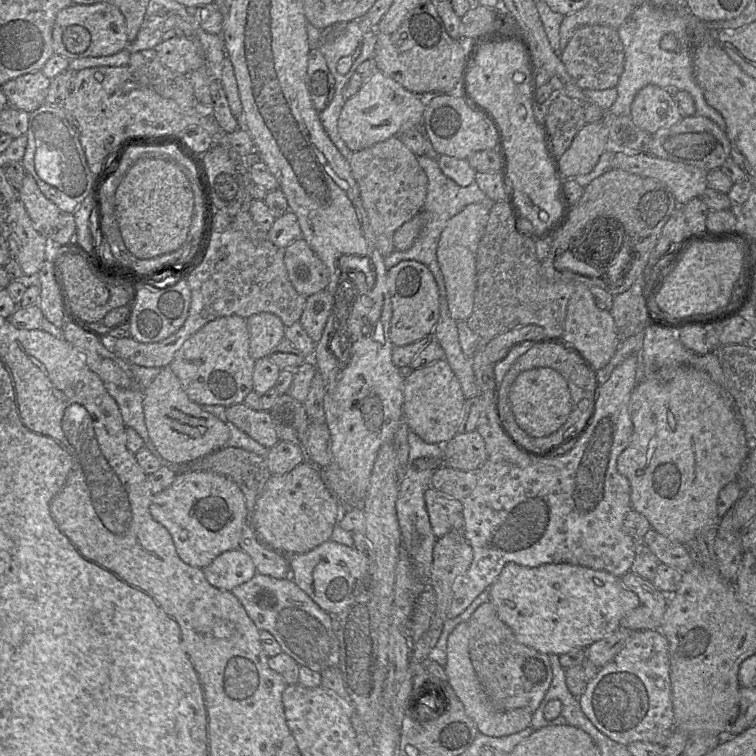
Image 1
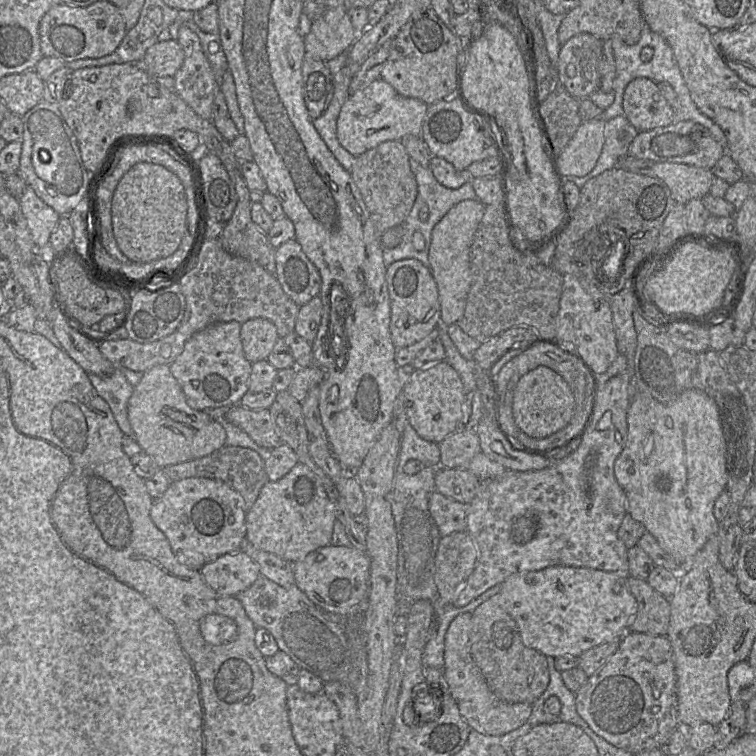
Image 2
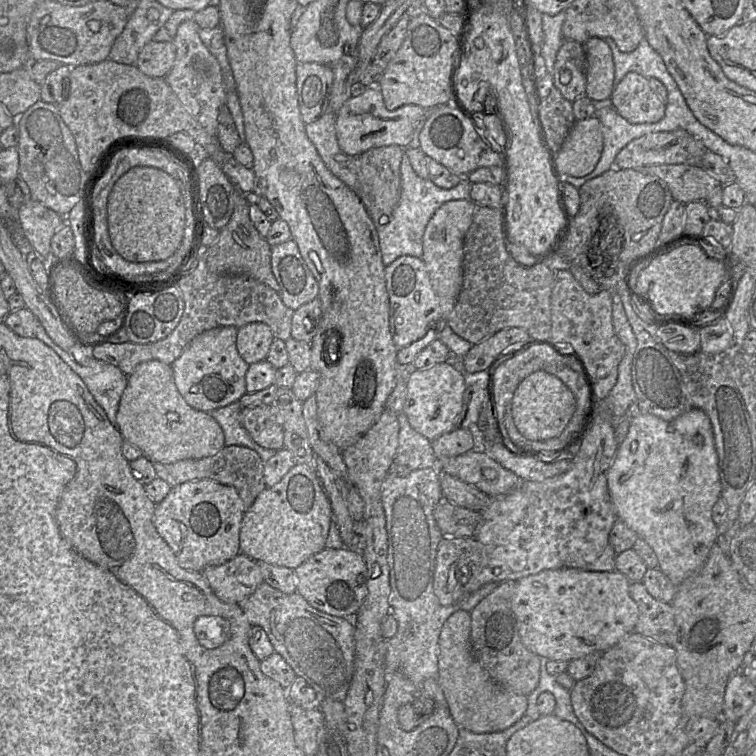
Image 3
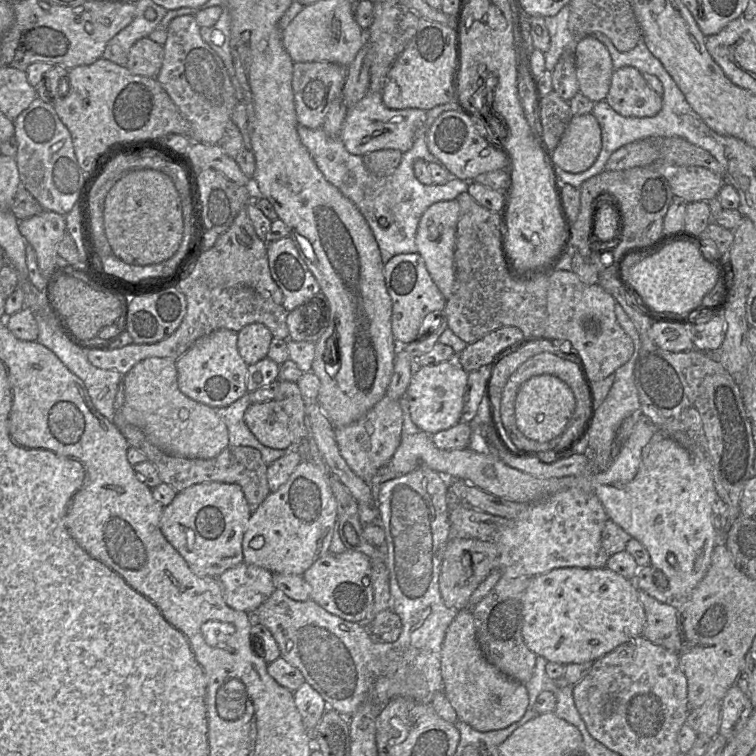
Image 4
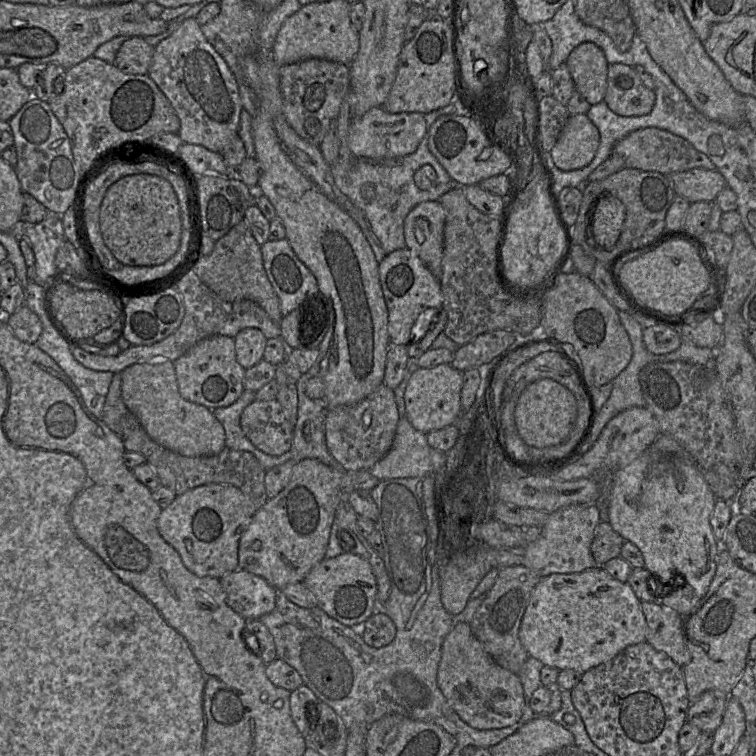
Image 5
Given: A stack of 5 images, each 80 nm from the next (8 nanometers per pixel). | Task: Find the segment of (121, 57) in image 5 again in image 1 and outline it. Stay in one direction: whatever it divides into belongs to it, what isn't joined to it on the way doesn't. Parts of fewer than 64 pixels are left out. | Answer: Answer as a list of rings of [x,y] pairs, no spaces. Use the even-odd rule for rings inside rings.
[[[176,36],[155,47],[161,63],[173,72],[189,74],[206,66],[203,51],[196,40]]]

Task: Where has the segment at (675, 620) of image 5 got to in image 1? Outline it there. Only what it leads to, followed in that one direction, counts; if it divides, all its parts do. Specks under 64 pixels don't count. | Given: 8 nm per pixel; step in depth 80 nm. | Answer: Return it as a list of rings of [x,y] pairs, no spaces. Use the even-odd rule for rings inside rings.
[[[631,571],[621,577],[624,586],[639,598],[639,605],[628,612],[621,627],[631,631],[660,630],[668,607],[668,596],[651,581]]]

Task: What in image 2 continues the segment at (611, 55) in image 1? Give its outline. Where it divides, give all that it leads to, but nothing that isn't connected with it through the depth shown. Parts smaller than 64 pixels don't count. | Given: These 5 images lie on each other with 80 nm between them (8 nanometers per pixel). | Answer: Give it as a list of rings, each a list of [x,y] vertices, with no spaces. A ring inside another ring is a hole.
[[[580,33],[561,46],[557,72],[559,82],[574,98],[581,100],[599,90],[599,62],[604,40]]]

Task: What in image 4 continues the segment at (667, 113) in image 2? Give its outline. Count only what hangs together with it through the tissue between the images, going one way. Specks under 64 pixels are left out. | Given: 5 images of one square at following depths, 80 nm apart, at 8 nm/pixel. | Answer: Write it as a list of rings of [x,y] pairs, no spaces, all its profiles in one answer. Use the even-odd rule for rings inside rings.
[[[634,67],[614,70],[605,98],[608,105],[624,117],[653,117],[662,107],[662,98]]]

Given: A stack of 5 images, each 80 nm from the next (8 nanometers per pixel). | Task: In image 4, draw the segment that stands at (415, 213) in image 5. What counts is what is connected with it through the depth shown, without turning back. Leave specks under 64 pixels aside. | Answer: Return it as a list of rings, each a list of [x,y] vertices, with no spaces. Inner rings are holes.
[[[456,199],[432,204],[423,213],[415,237],[417,252],[423,258],[432,280],[446,300],[451,296],[455,281],[454,252],[459,214],[460,206]]]

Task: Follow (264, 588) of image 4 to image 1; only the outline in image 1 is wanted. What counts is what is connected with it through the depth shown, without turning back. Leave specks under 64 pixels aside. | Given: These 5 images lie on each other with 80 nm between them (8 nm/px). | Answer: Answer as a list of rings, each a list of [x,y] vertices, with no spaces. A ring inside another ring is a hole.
[[[239,548],[223,552],[202,570],[210,585],[226,591],[232,591],[257,573],[250,556]]]

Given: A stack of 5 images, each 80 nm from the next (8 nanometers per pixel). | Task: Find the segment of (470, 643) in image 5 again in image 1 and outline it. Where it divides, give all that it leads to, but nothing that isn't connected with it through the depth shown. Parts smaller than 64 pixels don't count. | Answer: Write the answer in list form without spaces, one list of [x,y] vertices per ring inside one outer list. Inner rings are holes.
[[[461,622],[449,634],[447,640],[447,662],[444,670],[449,684],[464,706],[466,715],[475,723],[479,733],[491,737],[503,737],[530,727],[532,718],[530,711],[523,708],[500,711],[491,704],[476,675],[469,656],[468,622]]]

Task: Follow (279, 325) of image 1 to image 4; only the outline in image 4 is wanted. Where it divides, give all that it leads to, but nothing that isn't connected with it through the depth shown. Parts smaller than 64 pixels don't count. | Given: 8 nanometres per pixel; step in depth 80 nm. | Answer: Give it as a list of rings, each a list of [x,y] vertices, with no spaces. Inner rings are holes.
[[[246,325],[238,332],[238,352],[248,366],[253,365],[267,357],[272,339],[273,336],[265,325]]]

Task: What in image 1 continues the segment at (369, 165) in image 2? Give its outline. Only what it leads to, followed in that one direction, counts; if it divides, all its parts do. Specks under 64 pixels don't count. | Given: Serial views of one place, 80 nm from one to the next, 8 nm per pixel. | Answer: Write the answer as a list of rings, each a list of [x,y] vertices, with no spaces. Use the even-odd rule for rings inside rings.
[[[397,136],[353,152],[349,164],[375,236],[375,246],[386,257],[395,251],[393,237],[396,230],[422,210],[428,178],[417,156]]]

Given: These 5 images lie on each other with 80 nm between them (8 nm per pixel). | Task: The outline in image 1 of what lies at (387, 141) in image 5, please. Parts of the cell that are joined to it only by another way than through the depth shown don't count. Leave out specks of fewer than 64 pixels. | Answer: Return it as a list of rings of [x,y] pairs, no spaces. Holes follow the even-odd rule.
[[[377,69],[359,91],[345,101],[337,130],[346,146],[357,152],[397,136],[404,126],[420,126],[422,129],[425,106],[424,97],[406,90]]]

